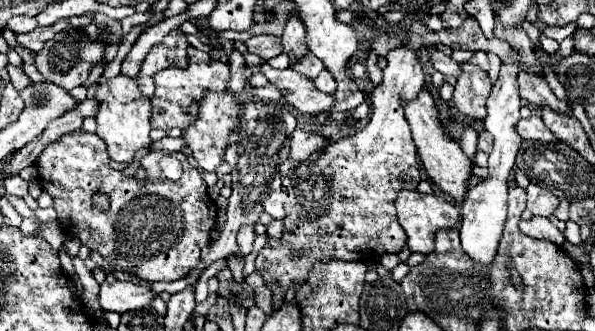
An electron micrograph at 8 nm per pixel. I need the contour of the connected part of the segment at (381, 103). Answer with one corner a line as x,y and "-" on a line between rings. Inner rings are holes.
420,16
408,18
408,20
406,20
406,26
408,26
408,36
410,36
410,38
408,38
408,46
400,46
400,48
392,50
392,52
386,56
388,66
384,68
384,80
382,80
382,84
380,84
378,88
374,88
374,90
370,92
370,96
368,96
368,104
370,104
370,108
372,108
372,114
370,114
370,122
366,124
366,128
360,130
360,132
356,132
356,134
350,136
350,138
344,138
344,140
340,140
340,142
336,142
336,144
326,146
326,152
324,152
318,160
306,160
304,164
298,164
296,170
294,170
294,174
292,174
292,178
290,178
290,184
288,184
288,188
286,188
288,198
286,198
286,202
284,202
286,214
284,214
284,220
282,220
282,224
284,224
284,228
282,228
282,238
280,238
280,240
268,238
266,246
264,246
264,248
258,252
258,256
256,256
256,272
264,278
266,286
268,286
270,292
272,292
272,308
274,308
274,310
278,310
278,308
282,306
282,302
284,302
284,298
286,298
286,292
288,292
292,286
302,286
302,284
308,280
308,272
312,270
312,266
314,266
316,262
344,260
344,262
368,262
368,264
372,264
372,262
378,262
384,254
390,254
390,252
392,252
392,254
398,254
398,252
402,250
402,246
406,244
404,228
402,228
402,226
398,224
398,220
396,220
394,198
398,196
400,190
404,190
404,188
412,190
412,188
416,188
418,182
420,182
420,166
418,166
418,158
416,158
416,146
414,146
414,140
412,140
412,136
410,136
410,126
408,126
408,120
404,118
404,108
402,108
404,102
410,102
412,98
416,98
416,94
424,88
424,72
422,72
422,66
420,66
418,56
416,56
416,52
418,52
420,48
430,48
430,46
442,42
442,44
450,46
452,50
484,50
484,52
494,52
496,56
500,56
500,60
506,62
506,58
510,58
510,60
514,60
514,62
518,62
518,64
522,66
522,62
520,62
520,58
518,58
518,52
512,50
512,46
508,46
506,42
502,42
502,40
498,40
498,38
490,38
490,40
488,40
488,38
482,34
482,30
480,30
480,26
478,26
478,22
476,22
474,16
470,16
470,20
468,20
464,26
460,26
460,28
448,28
448,30
440,30
440,32
430,32
430,30
420,22

